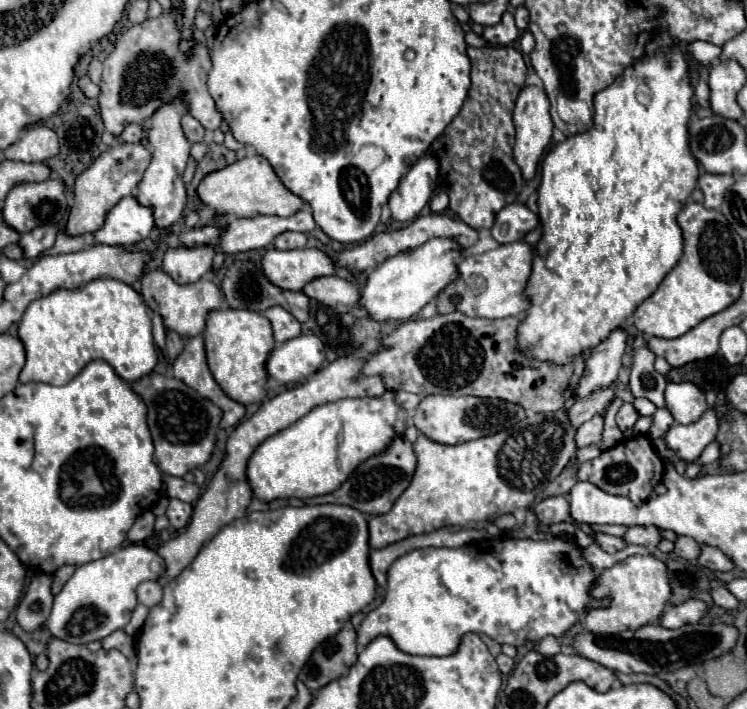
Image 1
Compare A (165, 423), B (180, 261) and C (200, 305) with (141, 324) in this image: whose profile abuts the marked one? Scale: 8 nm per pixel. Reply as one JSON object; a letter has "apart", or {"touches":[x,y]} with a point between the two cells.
{"A":{"touches":[141,377]},"B":"apart","C":{"touches":[144,302]}}

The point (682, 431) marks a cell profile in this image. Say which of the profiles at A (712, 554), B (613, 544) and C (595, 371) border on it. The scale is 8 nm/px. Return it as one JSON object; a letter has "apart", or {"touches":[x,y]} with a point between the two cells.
{"A":"apart","B":"apart","C":"apart"}

